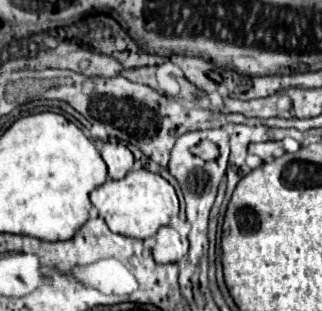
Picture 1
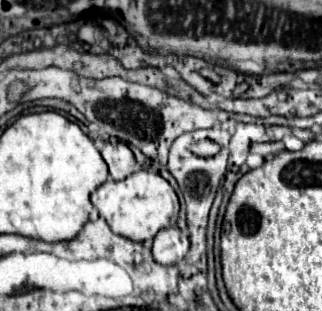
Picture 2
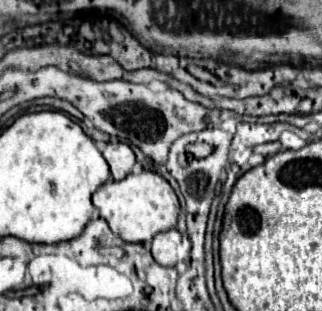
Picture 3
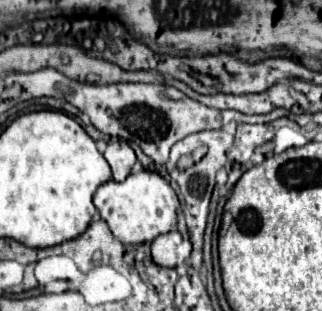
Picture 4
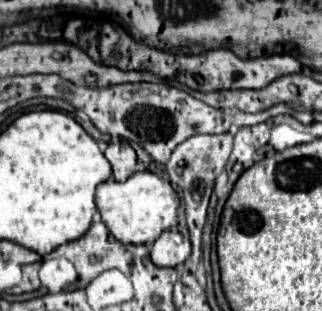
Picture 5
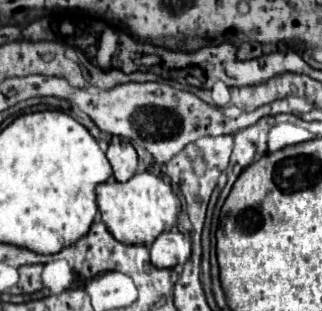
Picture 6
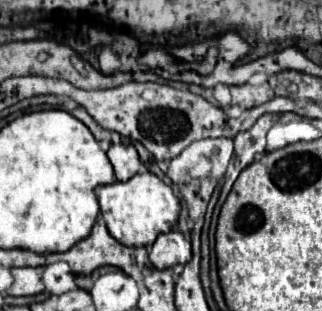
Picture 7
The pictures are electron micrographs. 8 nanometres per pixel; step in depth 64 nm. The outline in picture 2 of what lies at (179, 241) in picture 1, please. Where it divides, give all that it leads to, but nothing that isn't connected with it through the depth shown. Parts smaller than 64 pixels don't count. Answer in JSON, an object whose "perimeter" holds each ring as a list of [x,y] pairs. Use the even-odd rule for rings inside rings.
{"perimeter":[[[175,224],[156,234],[152,256],[158,264],[176,265],[185,258],[189,248],[190,241],[187,231],[179,229]]]}

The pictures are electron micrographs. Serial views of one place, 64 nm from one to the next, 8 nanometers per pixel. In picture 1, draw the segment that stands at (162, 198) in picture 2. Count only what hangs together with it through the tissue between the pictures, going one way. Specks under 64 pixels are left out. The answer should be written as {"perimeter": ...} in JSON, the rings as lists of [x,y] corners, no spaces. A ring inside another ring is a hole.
{"perimeter":[[[144,168],[130,172],[122,180],[106,180],[90,194],[90,200],[112,232],[140,240],[154,236],[160,226],[168,226],[172,216],[178,214],[178,196],[174,186],[168,184],[160,174]]]}

